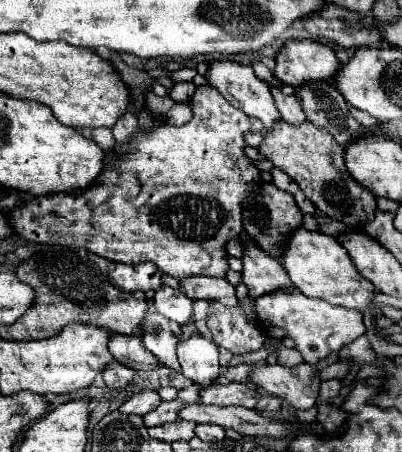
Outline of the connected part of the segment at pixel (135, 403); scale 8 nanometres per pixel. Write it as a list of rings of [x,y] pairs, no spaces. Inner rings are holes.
[[[143,390],[139,394],[133,394],[129,400],[125,400],[119,410],[125,412],[125,414],[139,414],[139,416],[145,416],[147,412],[155,410],[159,404],[161,404],[161,396],[159,392],[155,390]]]

